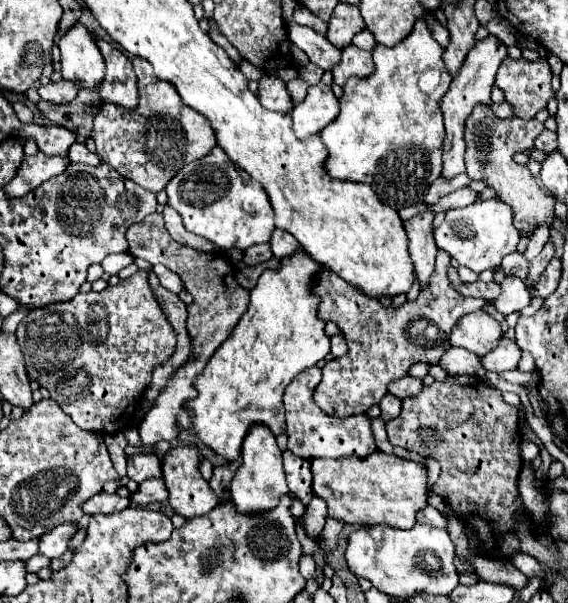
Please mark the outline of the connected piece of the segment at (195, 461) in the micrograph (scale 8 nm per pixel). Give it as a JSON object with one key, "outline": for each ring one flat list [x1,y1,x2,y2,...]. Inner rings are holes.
{"outline":[[179,443,175,447,171,447,163,459,161,459,161,469,163,469,163,481,169,489,169,503,175,509,175,513,183,515,185,519,189,517,197,517,197,515,205,515,209,513,215,505,219,505,219,497,213,493,213,489,209,487,209,483,201,477,199,471,199,463,201,463,201,451,195,445,185,445]]}

